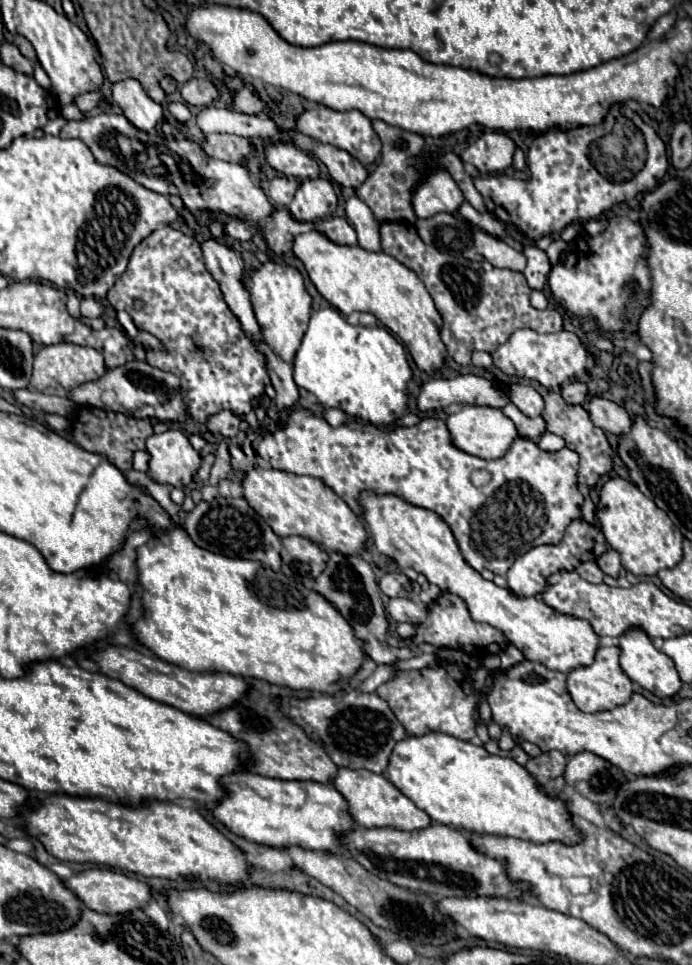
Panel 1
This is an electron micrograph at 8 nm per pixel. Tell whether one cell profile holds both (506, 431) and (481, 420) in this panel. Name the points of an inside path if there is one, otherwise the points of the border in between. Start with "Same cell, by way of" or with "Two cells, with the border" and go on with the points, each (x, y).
Same cell, by way of (491, 430)

